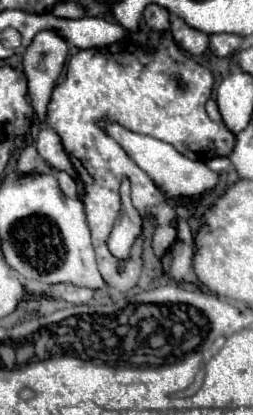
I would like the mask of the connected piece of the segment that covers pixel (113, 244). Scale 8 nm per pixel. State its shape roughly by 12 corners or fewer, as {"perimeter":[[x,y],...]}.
{"perimeter":[[122,180],[122,210],[108,236],[108,250],[128,260],[142,234],[142,216],[130,202]]}

